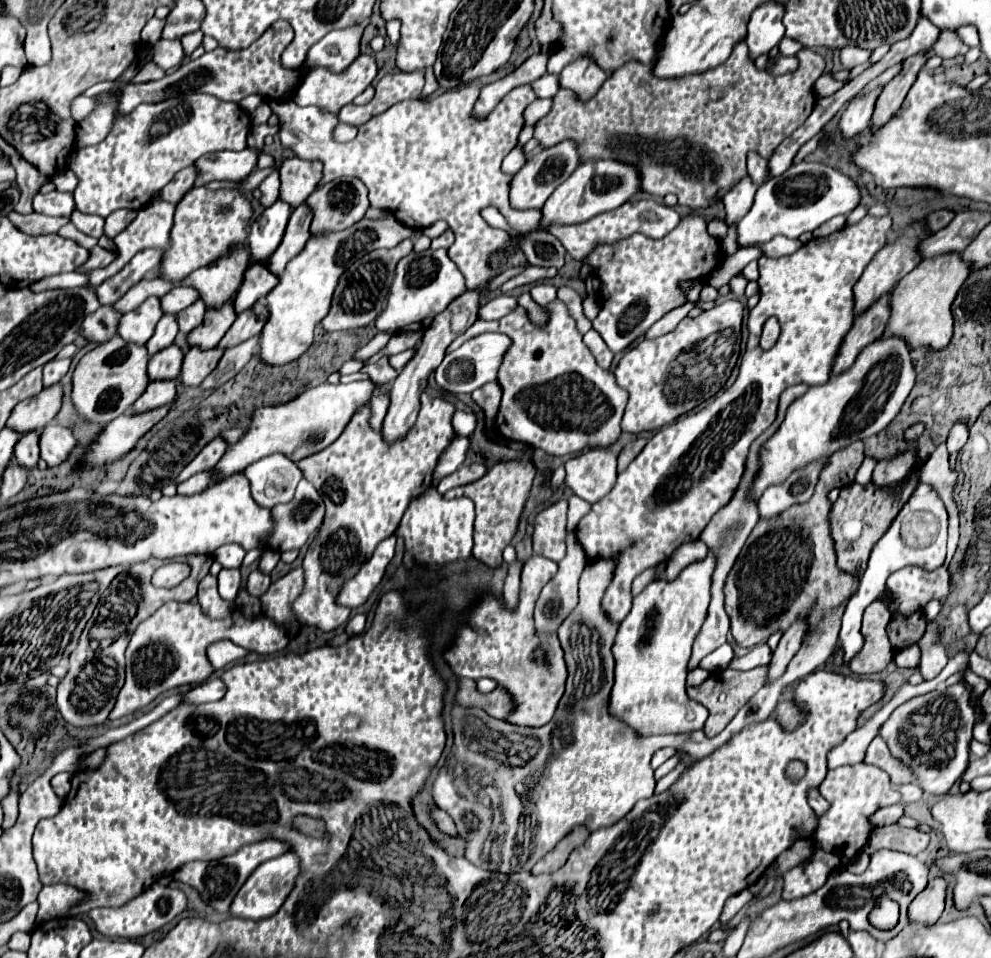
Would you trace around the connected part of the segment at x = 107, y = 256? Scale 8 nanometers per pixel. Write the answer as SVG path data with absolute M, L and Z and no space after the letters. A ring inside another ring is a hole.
M97 245L97 247L93 247L93 251L89 253L89 259L87 259L83 265L79 265L75 271L77 271L77 273L83 273L83 271L107 267L113 259L115 259L115 255L113 255L111 251L105 251L105 249L101 249L101 247Z

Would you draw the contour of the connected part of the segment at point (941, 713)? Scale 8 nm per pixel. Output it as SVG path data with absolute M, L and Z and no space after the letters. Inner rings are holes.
M957 683L951 687L939 687L933 693L913 697L907 703L899 705L889 715L879 735L889 745L891 755L895 755L895 759L903 759L903 763L911 767L925 793L945 795L969 765L973 725L975 713L969 705L969 691ZM941 717L949 717L951 721L941 723Z

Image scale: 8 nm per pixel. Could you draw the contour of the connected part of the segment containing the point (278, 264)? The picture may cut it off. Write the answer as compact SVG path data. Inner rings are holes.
M303 203L303 205L299 205L299 207L293 209L291 219L289 219L289 225L287 225L285 235L283 235L283 241L275 249L275 255L271 255L271 259L269 259L269 267L271 267L273 273L281 275L283 273L283 267L295 255L299 255L299 251L305 247L307 239L311 237L311 233L309 233L311 219L313 219L313 213L307 207L307 203Z

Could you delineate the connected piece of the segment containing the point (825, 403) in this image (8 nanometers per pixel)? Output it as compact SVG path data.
M879 337L857 355L851 369L831 377L825 385L809 387L803 397L793 401L779 431L761 449L761 471L753 487L755 499L763 493L763 487L781 483L791 471L819 457L829 457L851 441L883 431L895 419L915 385L909 353L911 349L903 337Z

